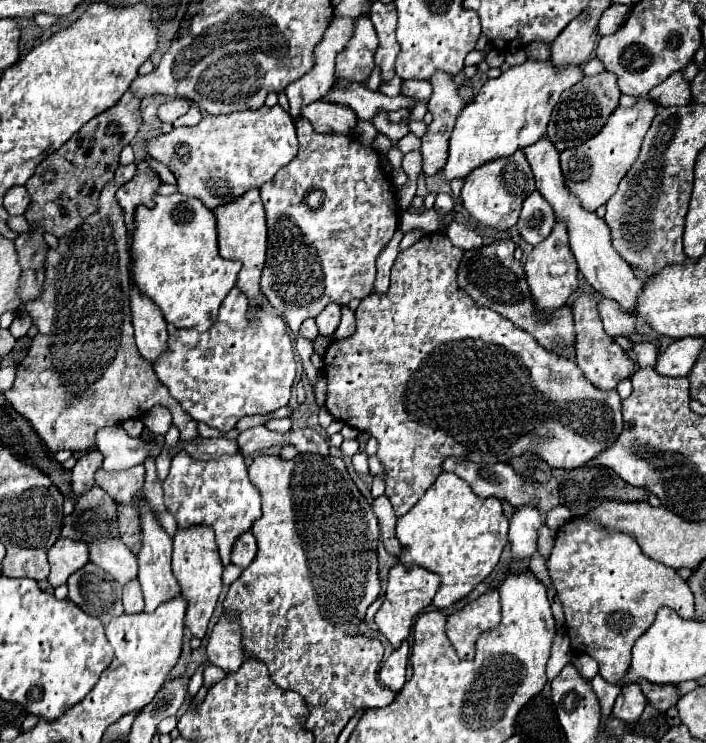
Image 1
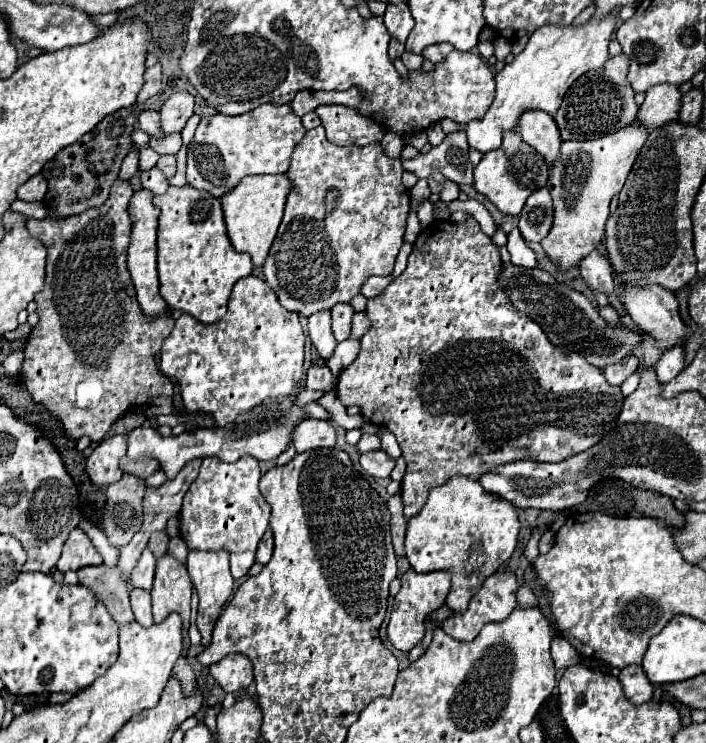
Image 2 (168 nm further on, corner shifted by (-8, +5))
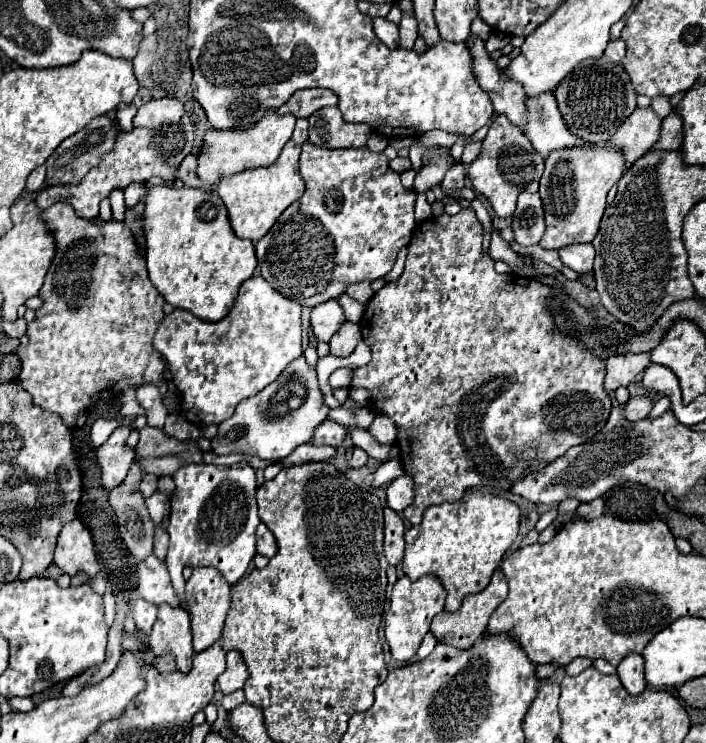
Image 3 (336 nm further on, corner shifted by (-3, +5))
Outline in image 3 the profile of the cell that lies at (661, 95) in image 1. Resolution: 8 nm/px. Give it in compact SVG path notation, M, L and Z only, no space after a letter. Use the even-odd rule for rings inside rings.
M636 107L608 143L624 151L626 167L630 167L638 157L654 147L656 137L660 137L660 125L662 119L652 111L652 107Z

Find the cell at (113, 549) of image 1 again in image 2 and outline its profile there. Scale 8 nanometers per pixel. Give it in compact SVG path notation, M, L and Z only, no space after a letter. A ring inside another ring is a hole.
M145 549L143 555L141 555L141 559L139 559L139 563L137 563L137 567L133 569L131 581L133 581L135 587L151 591L153 577L155 577L155 563L157 563L157 559L153 557L153 553L149 549Z

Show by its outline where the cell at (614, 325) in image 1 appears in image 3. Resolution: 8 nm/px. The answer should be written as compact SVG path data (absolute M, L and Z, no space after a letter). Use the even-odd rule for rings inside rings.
M590 243L580 245L568 245L558 251L560 259L566 267L574 269L576 273L592 273L594 265L594 247Z

